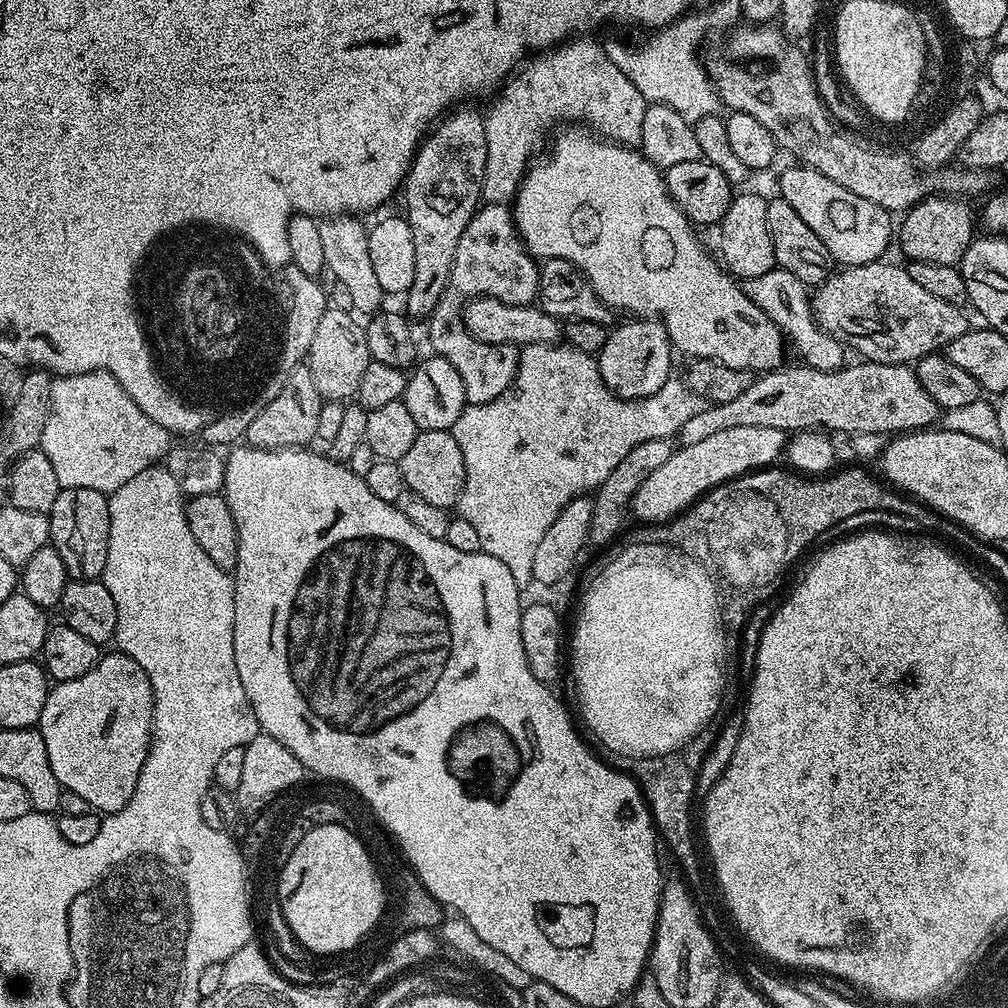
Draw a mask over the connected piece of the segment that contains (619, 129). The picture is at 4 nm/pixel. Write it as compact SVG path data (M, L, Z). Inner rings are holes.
M569 38L555 48L533 55L523 67L513 71L495 93L496 101L489 106L484 116L486 170L482 174L480 191L480 198L484 204L508 204L515 197L525 172L545 151L550 133L565 122L579 122L591 129L595 135L609 142L625 146L639 145L642 118L646 118L649 103L642 98L642 94L638 94L634 82L630 82L630 78L626 78L626 74L622 74L622 70L618 70L614 62L610 62L610 58L604 53L603 43L599 39L597 41L588 39L592 38Z

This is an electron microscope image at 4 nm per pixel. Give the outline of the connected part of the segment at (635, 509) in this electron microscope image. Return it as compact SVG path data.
M734 426L734 430L721 430L703 442L677 447L670 458L666 458L666 462L654 470L654 474L650 474L650 478L638 486L632 499L631 515L637 516L641 525L662 524L673 516L679 516L685 508L692 507L720 484L753 470L775 465L785 448L786 434L770 426Z

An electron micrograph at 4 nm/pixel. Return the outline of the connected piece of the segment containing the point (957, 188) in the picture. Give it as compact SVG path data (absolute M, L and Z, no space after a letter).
M776 26L743 27L733 27L731 29L733 32L725 40L718 41L709 50L708 56L706 52L702 63L708 70L708 77L711 78L716 93L720 96L721 105L732 112L750 114L750 118L762 122L762 126L770 130L777 145L783 151L785 148L790 155L796 156L792 158L799 158L807 167L818 170L818 174L830 178L830 182L838 182L838 186L846 186L846 190L858 194L858 198L866 198L893 214L907 212L909 208L919 204L932 193L957 198L972 198L968 196L981 195L980 197L983 197L993 191L993 173L983 168L943 166L927 174L920 174L924 176L916 176L918 168L911 160L897 159L896 156L889 156L884 151L868 148L867 143L861 137L859 140L856 134L850 134L849 129L837 123L837 120L828 112L827 106L824 105L816 90L809 53L804 53L796 45L799 43L793 42Z

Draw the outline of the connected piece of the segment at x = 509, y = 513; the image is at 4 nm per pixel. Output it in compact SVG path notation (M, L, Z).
M526 344L520 352L520 365L512 386L494 402L465 406L458 422L450 429L454 442L462 446L466 462L464 493L460 496L458 515L474 525L481 549L514 574L514 582L531 585L534 553L554 518L574 498L595 493L602 482L641 442L654 438L672 438L690 418L702 414L710 401L690 390L687 384L669 378L658 394L641 400L623 400L602 382L600 365L595 355L571 346Z

